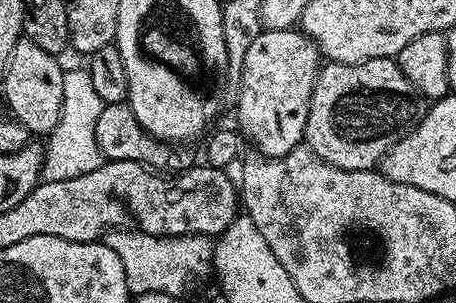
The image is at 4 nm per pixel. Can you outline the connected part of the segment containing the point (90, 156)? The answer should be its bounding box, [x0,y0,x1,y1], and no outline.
[43,67,104,182]

